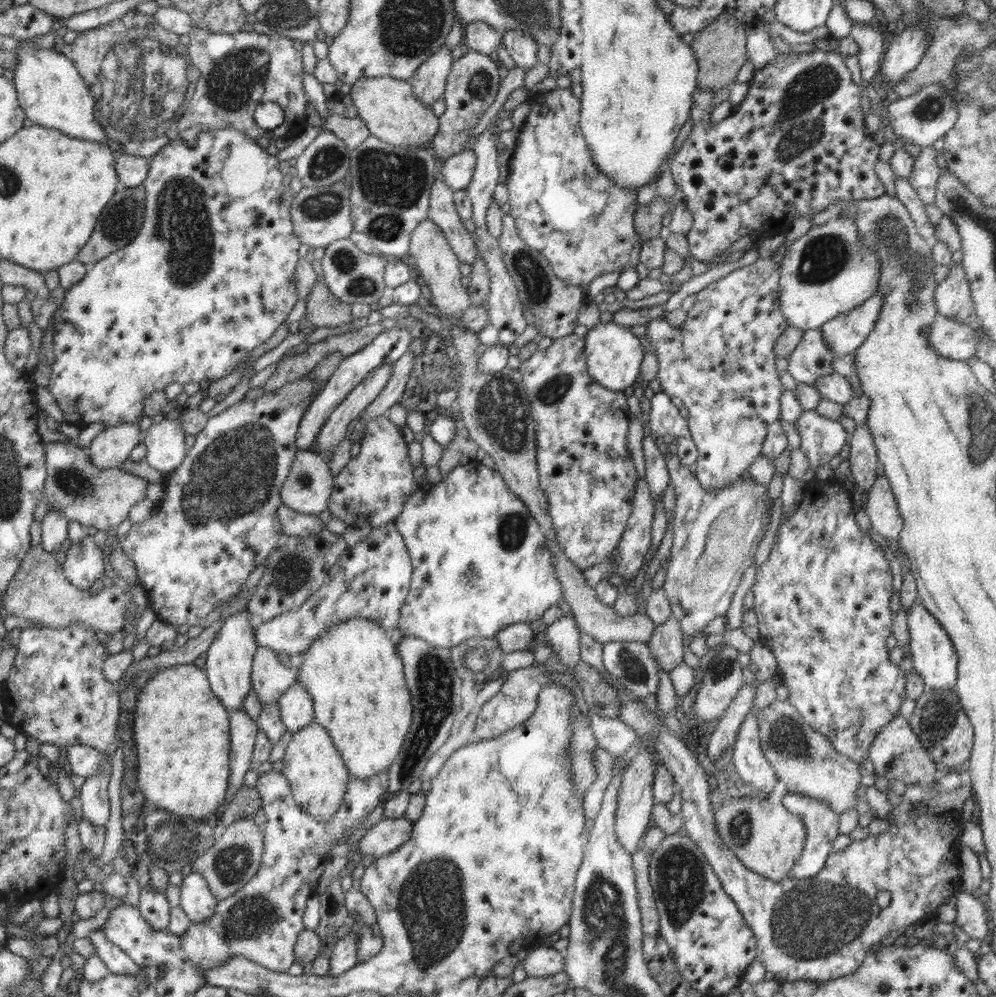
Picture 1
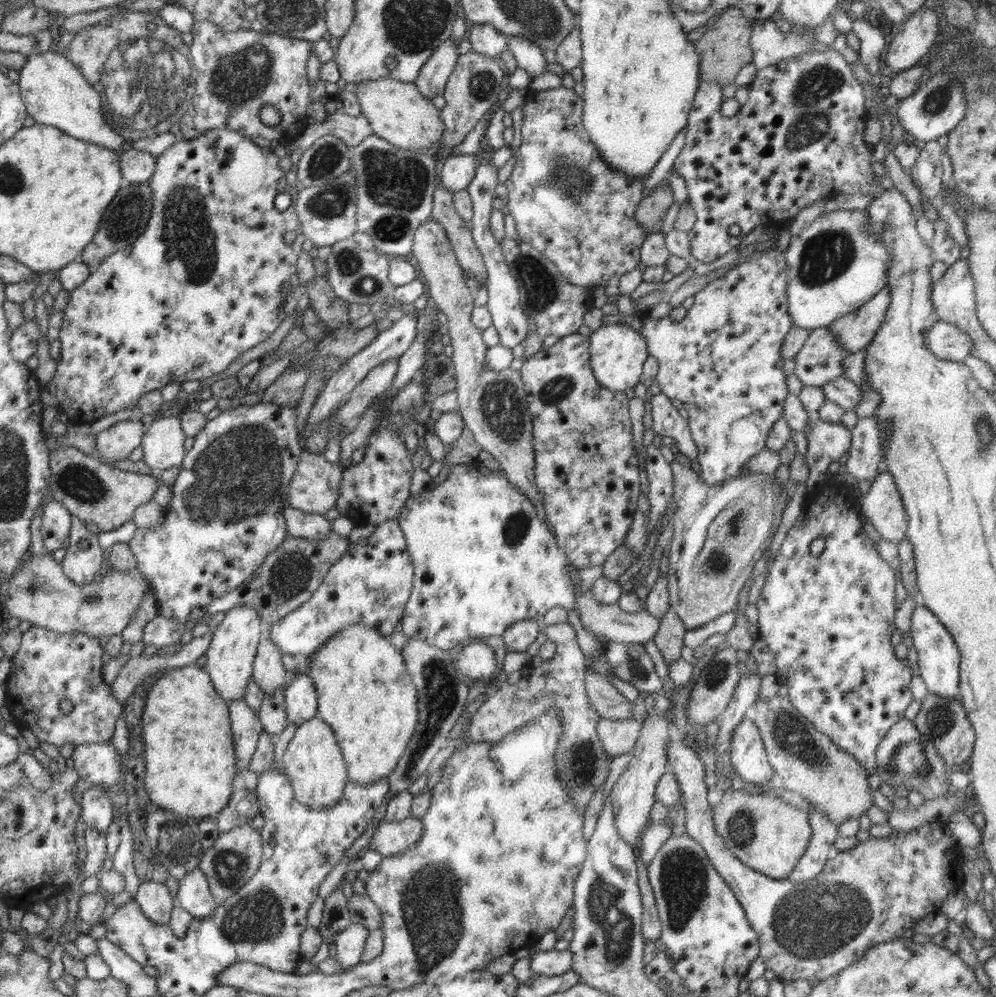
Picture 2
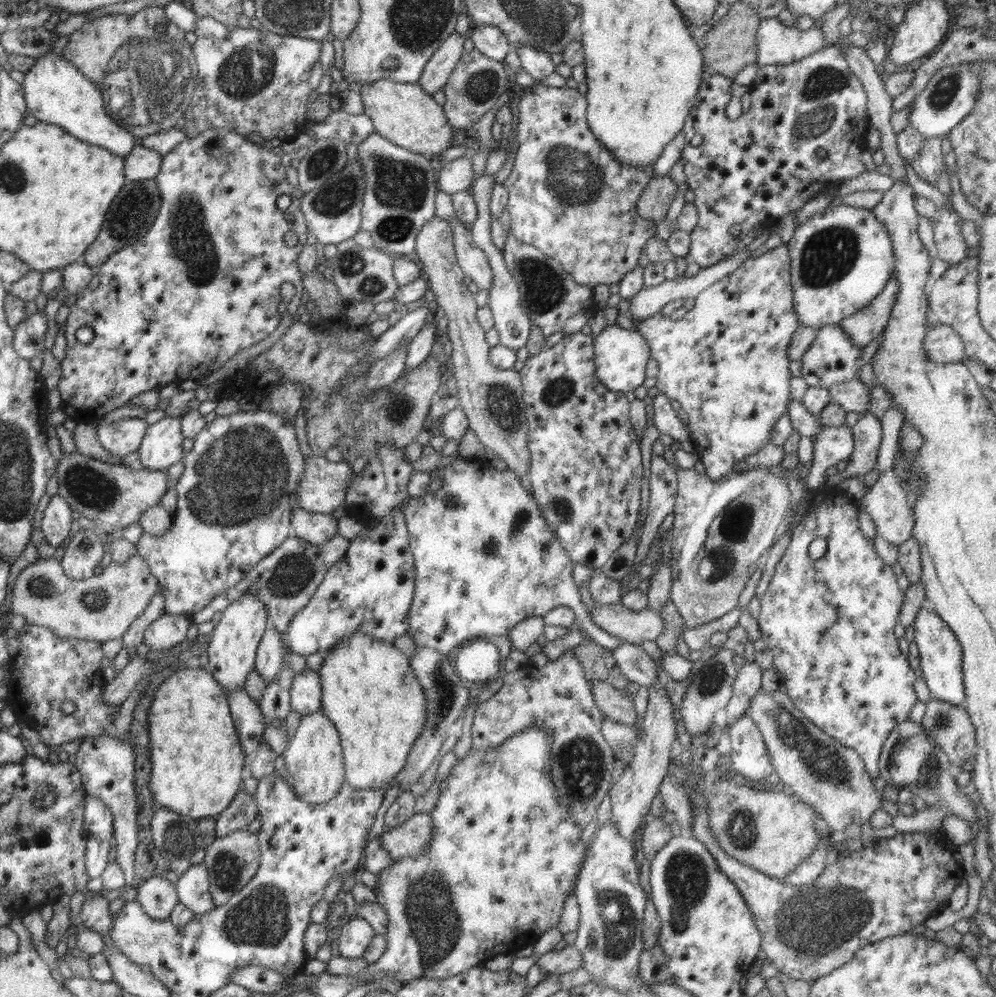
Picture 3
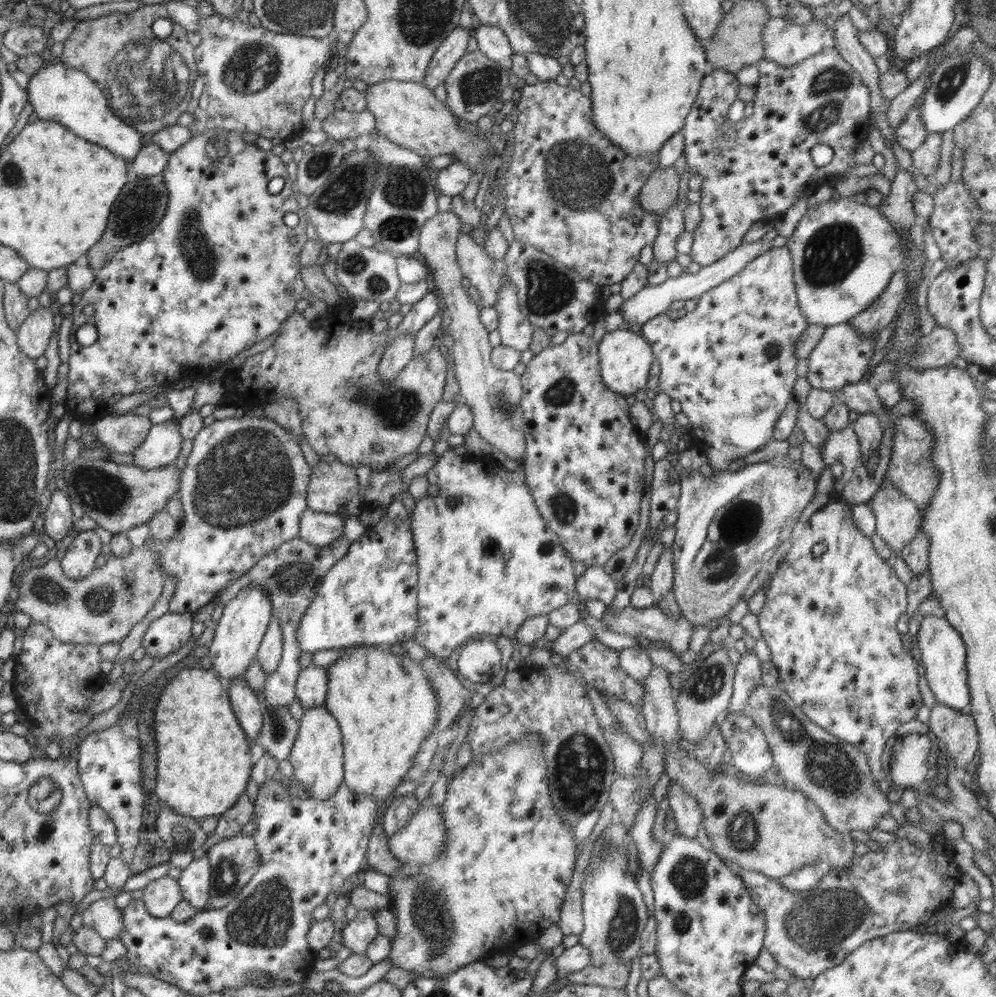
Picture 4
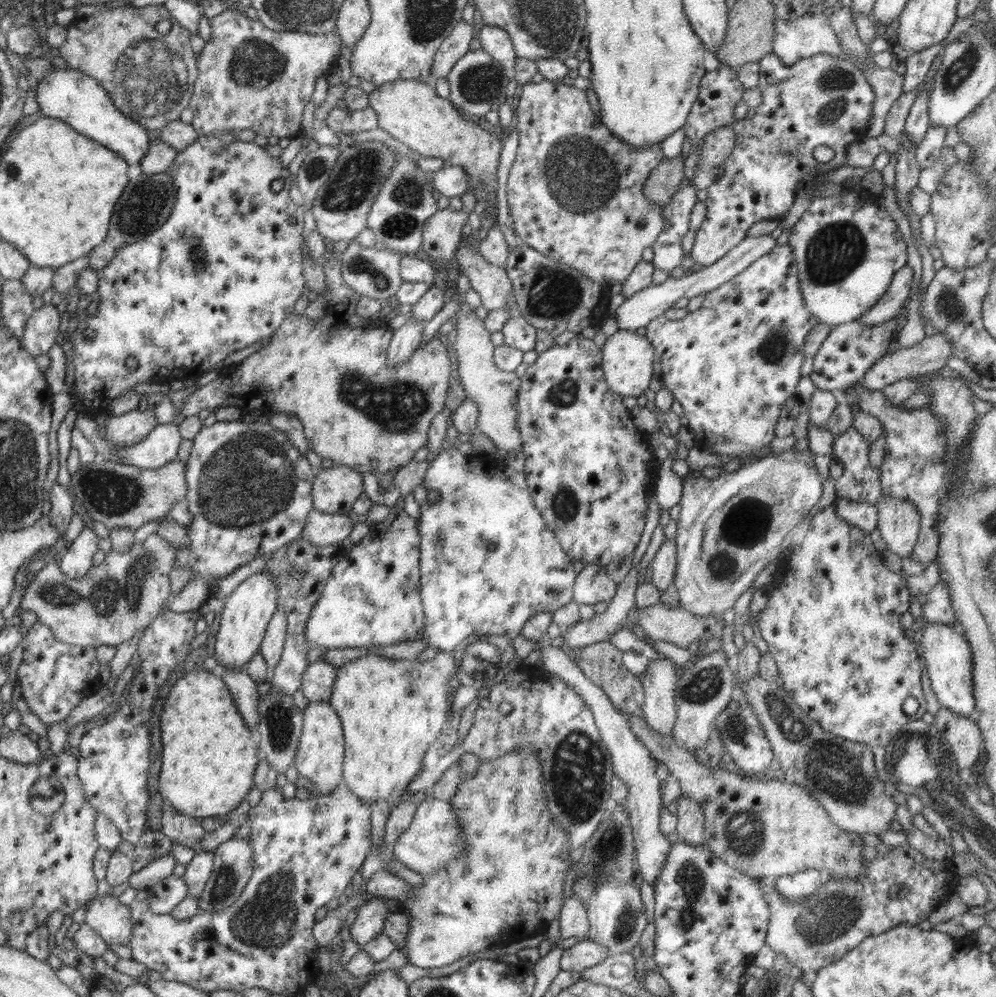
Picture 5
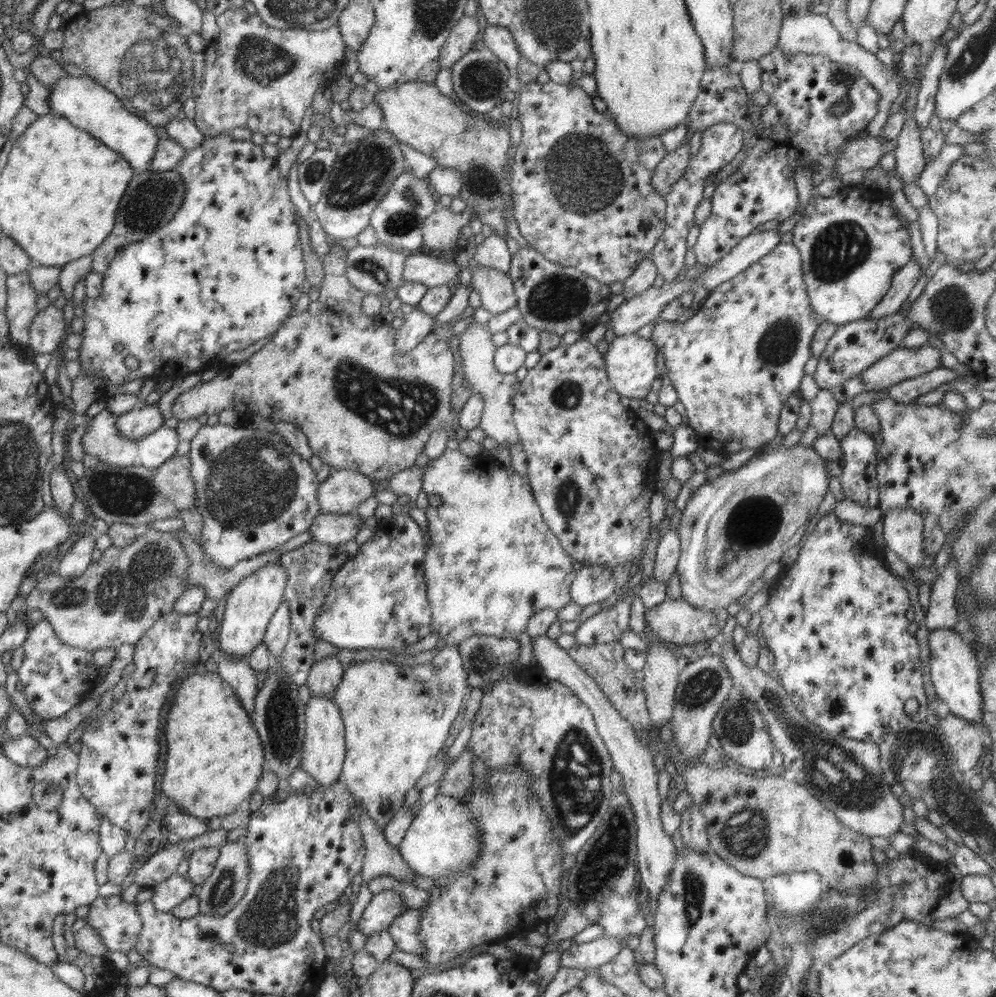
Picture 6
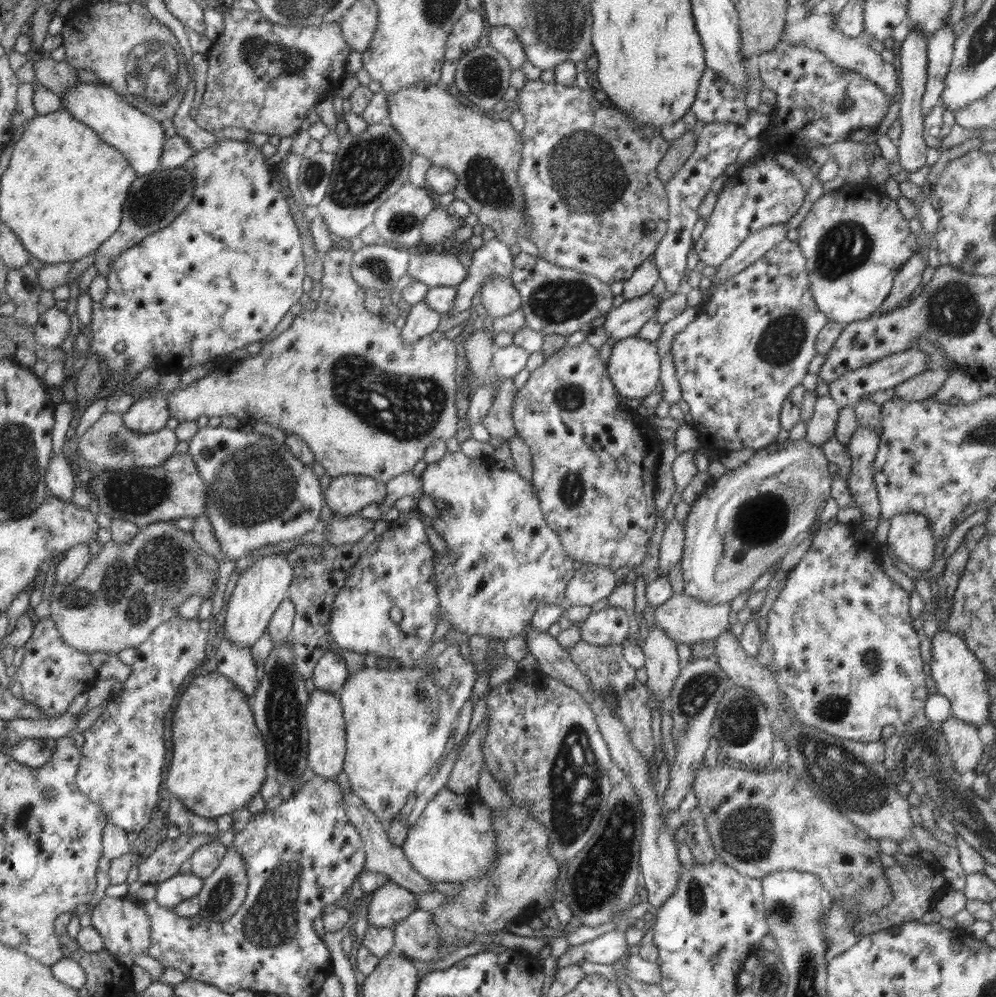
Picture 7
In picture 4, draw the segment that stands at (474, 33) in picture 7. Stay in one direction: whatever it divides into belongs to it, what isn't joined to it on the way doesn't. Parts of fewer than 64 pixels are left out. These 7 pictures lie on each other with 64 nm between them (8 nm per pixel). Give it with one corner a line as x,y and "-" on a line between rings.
458,26
442,41
428,64
424,77
426,87
434,91
446,81
456,62
467,53
470,37
470,30

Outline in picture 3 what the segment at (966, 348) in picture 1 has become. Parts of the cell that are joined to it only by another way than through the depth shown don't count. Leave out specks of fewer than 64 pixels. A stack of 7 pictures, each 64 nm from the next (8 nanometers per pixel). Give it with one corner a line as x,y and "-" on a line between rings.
936,322
927,330
924,347
927,358
934,364
960,363
965,357
965,344
950,326

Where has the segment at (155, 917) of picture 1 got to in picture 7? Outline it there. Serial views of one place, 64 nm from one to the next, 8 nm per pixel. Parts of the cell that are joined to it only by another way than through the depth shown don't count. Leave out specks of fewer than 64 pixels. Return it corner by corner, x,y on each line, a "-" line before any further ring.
192,872
188,874
176,873
156,885
156,901
160,906
172,909
179,902
200,894
200,890
204,888
204,879

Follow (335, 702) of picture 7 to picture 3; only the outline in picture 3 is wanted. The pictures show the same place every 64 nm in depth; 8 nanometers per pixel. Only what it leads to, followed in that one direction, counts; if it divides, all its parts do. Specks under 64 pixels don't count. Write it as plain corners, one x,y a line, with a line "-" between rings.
322,709
301,717
283,758
288,768
287,778
298,798
307,803
324,804
340,792
345,781
343,750
334,722
324,715

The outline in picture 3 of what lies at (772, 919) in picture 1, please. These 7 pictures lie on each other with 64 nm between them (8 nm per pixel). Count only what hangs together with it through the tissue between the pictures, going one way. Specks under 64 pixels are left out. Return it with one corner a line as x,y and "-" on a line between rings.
685,750
671,759
673,766
690,773
690,778
683,780
688,797
694,805
694,824
691,836
702,842
712,853
718,868
728,875
736,884
742,898
754,913
758,929
762,933
761,955
771,962
778,972
800,980
816,980
829,975
856,956
866,944
877,943
882,938
902,935
902,933
918,931
922,924
937,914
947,902
950,894
963,881
966,872
952,856
953,848
942,832
897,832
894,838
873,840
868,848
848,852
842,858
829,860
815,883
810,886
795,887
784,884
782,880
766,876
762,872
746,866
734,858
730,858
719,848
710,828
708,828
708,808
704,796
698,792
694,765
697,764
691,750

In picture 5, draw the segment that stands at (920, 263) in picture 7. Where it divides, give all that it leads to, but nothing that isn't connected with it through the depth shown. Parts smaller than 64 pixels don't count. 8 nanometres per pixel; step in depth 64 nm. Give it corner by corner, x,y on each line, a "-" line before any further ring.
906,264
894,273
890,286
882,298
856,321
872,326
894,318
902,310
904,302
908,301
912,282
914,270

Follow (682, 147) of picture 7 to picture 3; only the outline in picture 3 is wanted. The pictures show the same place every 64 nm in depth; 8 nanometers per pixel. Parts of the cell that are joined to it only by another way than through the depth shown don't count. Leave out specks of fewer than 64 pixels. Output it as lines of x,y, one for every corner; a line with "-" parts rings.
670,175
652,177
638,199
638,215
655,224
665,221
677,192
678,185

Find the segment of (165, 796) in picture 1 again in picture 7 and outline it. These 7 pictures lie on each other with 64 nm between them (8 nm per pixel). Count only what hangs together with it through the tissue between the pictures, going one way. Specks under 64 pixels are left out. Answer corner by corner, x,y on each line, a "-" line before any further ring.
217,671
197,674
178,698
176,708
168,721
172,731
171,760
164,777
167,792
178,797
184,806
198,816
211,819
242,810
260,792
267,778
268,749
256,727
252,704
236,683

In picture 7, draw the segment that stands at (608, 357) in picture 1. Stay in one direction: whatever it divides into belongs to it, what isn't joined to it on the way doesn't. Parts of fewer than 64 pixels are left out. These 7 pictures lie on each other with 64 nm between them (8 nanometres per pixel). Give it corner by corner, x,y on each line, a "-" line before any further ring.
638,336
618,340
613,346
612,355
607,366
607,373
621,399
641,399
654,393
656,387
658,387
658,379
661,375
661,360
656,343

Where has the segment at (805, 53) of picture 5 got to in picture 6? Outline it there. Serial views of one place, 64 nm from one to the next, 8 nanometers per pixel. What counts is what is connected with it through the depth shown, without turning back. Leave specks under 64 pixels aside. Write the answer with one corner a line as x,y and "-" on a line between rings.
810,11
804,13
803,16
785,16
783,18
777,46
788,55
790,53
821,54
827,56
832,62
848,64
848,66
856,69
880,95
879,110
873,122
867,126
869,137
880,135
887,124
888,112
892,103
898,98
903,84
903,80
898,76
894,65
884,65
874,53
865,50
856,41
844,39
832,26
830,19
825,14
813,14

